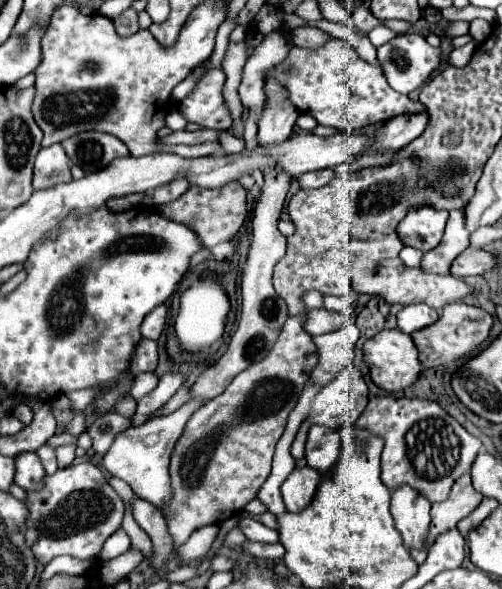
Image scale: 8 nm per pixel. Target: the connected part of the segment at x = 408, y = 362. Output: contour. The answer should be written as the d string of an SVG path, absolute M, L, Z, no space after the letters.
M384 329L376 333L372 339L364 343L364 363L370 369L372 381L388 391L404 389L412 385L420 373L420 361L418 361L418 351L410 335L402 333L400 329Z

